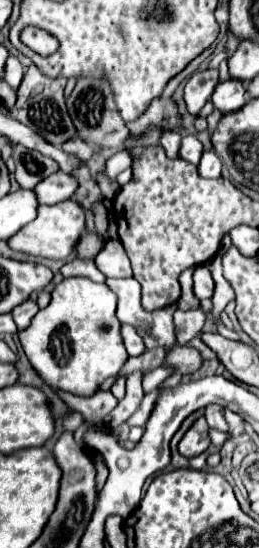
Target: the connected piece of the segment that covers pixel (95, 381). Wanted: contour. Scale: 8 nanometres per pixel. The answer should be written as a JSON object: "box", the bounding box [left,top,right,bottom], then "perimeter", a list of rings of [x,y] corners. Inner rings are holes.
{"box":[19,278,129,396],"perimeter":[[[65,278],[61,284],[55,286],[47,308],[41,308],[35,314],[33,322],[19,332],[23,352],[45,384],[69,394],[93,396],[103,380],[115,376],[121,370],[129,354],[121,338],[121,322],[115,316],[115,302],[115,294],[105,284],[95,284],[89,278]],[[105,324],[109,324],[109,330],[103,330]]]}

